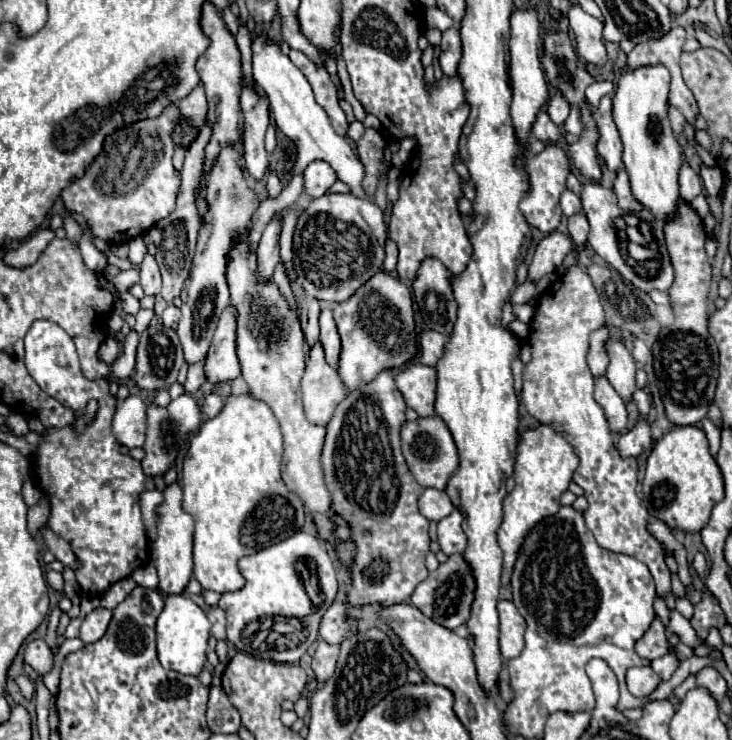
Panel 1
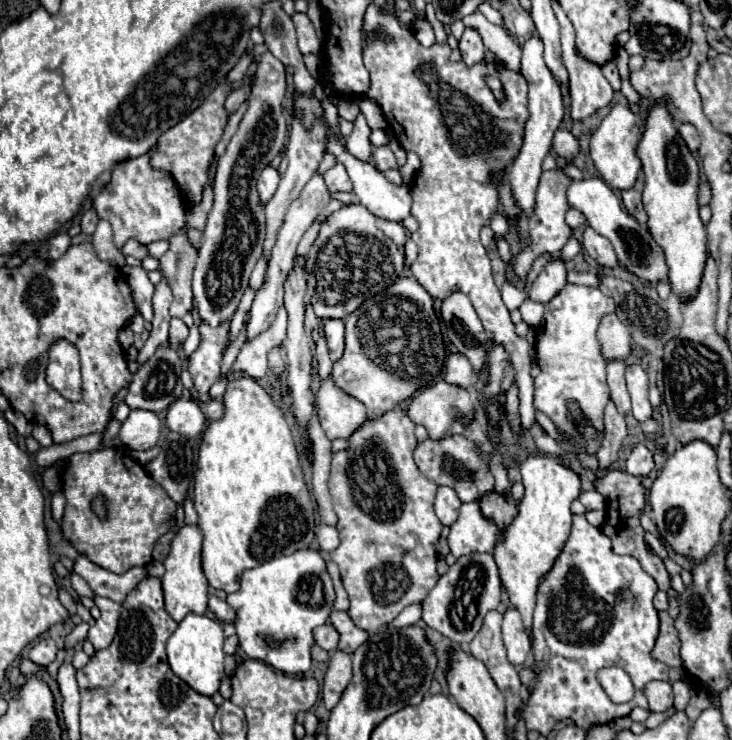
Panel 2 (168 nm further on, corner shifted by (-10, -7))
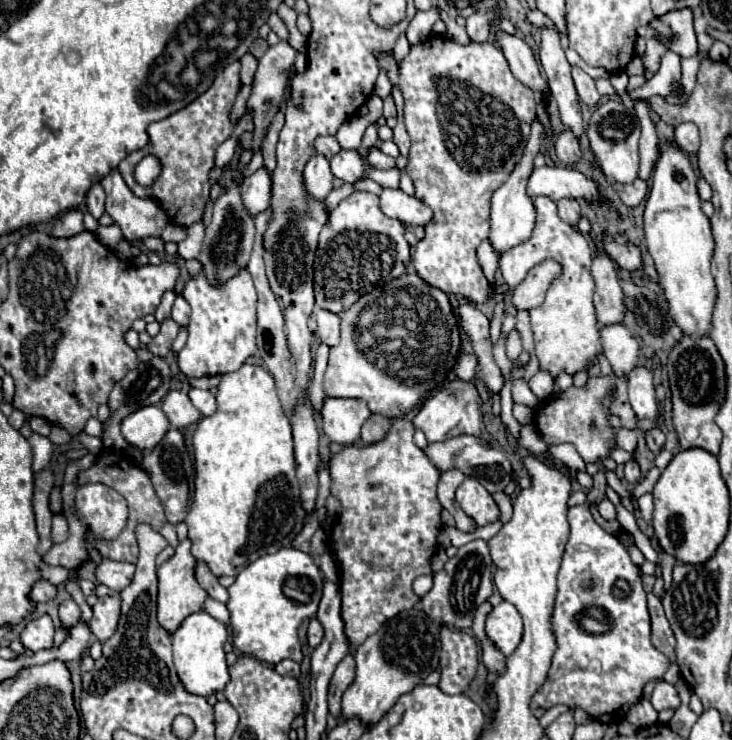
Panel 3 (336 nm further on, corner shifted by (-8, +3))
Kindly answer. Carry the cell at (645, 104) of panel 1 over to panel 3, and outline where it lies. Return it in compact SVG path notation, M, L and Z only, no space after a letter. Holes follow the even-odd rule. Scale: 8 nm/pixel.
M670 144L660 146L660 158L652 174L652 188L644 210L644 234L646 248L656 264L658 282L670 306L670 316L686 336L708 336L716 304L716 284L710 272L714 236L710 220L700 210L694 168L688 156Z

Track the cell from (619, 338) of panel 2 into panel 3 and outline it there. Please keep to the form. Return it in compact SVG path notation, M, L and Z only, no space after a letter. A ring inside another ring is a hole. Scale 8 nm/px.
M598 254L592 262L592 276L596 280L594 306L596 316L602 326L622 322L624 304L622 304L622 288L614 268L614 262L608 254Z

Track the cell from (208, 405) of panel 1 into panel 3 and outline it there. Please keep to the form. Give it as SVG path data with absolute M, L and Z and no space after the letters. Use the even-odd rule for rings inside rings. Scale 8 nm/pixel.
M190 388L188 398L192 404L202 412L202 416L210 416L216 410L216 398L210 390L200 390L200 388Z

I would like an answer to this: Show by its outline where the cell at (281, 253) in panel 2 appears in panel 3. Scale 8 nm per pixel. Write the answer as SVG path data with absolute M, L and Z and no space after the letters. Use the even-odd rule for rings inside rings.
M314 154L304 170L304 186L312 198L324 200L328 192L332 190L332 172L330 172L330 162L322 154Z

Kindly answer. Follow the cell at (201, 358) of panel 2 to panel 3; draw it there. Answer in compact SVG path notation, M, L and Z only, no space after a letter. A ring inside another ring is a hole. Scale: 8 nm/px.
M240 268L238 274L234 274L220 286L212 286L208 282L206 274L200 272L198 276L190 278L184 284L180 294L192 308L190 326L188 326L188 342L178 354L178 366L186 376L202 378L202 376L218 376L218 374L236 372L250 356L256 354L256 350L258 350L256 348L256 302L258 302L258 296L256 296L256 288L254 288L248 268Z

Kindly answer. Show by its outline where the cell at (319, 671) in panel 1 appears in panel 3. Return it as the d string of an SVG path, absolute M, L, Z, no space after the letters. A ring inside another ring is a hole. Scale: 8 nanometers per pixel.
M344 658L338 666L336 672L330 680L330 692L328 692L328 704L330 704L330 714L338 720L340 718L340 700L342 694L346 692L346 688L354 682L354 674L356 674L356 664L354 658Z

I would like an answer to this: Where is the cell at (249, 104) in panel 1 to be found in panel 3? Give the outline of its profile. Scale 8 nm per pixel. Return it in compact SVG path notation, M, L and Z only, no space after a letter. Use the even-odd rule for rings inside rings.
M264 168L256 170L242 182L242 204L252 218L270 208L270 190L270 174Z

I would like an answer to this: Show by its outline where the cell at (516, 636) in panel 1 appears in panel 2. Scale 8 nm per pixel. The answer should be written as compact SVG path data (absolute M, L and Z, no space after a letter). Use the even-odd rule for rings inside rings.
M510 608L504 614L504 622L502 622L502 638L504 638L504 646L508 650L508 660L514 666L522 666L528 660L530 654L530 636L528 630L524 628L522 620L520 620L520 612L516 612L514 608Z

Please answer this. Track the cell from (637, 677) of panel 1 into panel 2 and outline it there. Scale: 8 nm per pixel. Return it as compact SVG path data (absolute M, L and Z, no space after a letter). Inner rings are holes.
M652 680L652 682L648 682L646 688L644 688L644 694L648 698L648 704L650 704L652 712L664 712L674 702L674 698L672 698L672 686L670 686L670 682L664 682L664 680Z

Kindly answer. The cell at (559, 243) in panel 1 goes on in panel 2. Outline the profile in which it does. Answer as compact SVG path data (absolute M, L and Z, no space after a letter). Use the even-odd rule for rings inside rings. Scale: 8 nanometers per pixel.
M556 258L552 262L548 262L544 266L544 270L538 274L538 278L534 280L528 296L534 302L542 302L546 304L548 300L552 300L552 296L556 296L556 292L560 292L560 288L566 286L566 264L564 260Z

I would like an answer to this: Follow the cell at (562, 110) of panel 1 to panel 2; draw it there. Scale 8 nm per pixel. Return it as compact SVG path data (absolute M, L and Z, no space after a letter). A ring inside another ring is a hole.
M552 2L552 8L554 8L554 14L560 22L560 40L562 40L562 64L564 68L568 70L568 76L570 76L570 82L568 82L568 88L570 88L570 116L572 120L582 120L590 114L594 114L598 108L610 104L612 100L612 86L610 82L602 76L600 72L600 66L582 58L576 48L574 48L574 40L576 40L576 34L574 34L574 28L572 28L572 22L568 20L568 16L564 14L564 10L560 8L558 2Z

